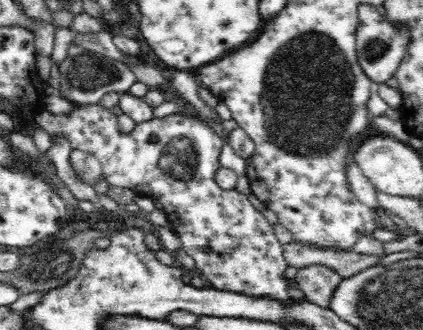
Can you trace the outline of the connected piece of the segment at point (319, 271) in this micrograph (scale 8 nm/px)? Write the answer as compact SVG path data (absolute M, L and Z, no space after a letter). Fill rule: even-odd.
M309 264L298 269L294 281L305 298L328 308L329 294L341 278L341 274L325 264Z

